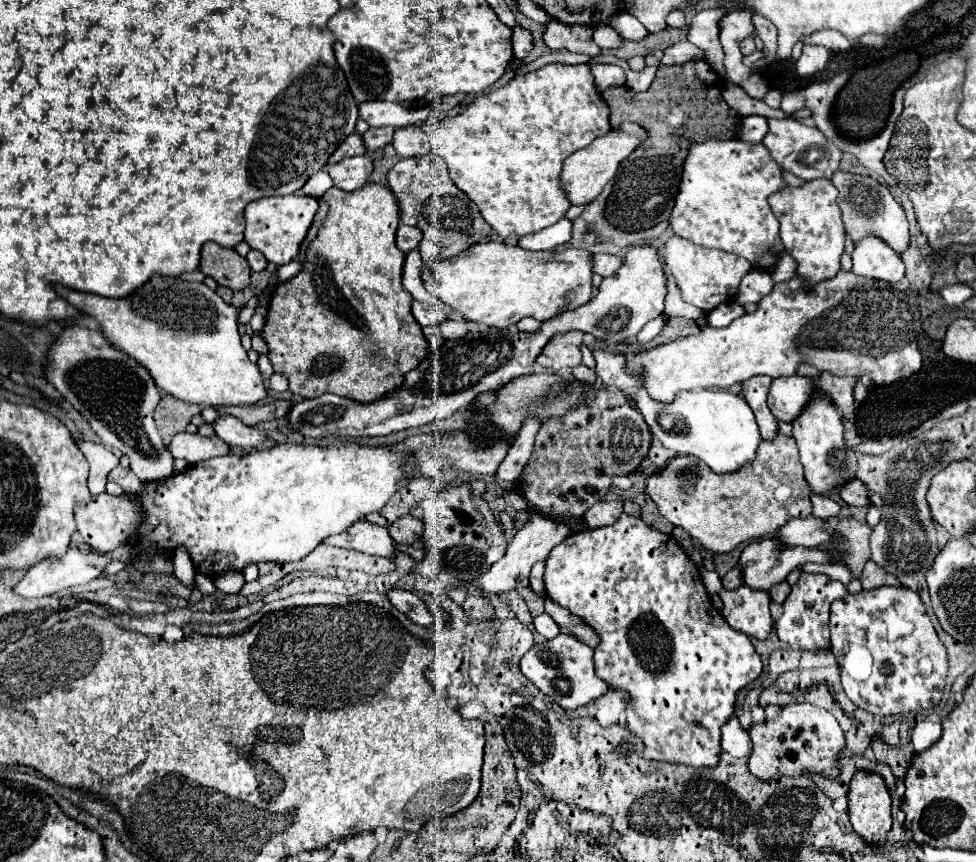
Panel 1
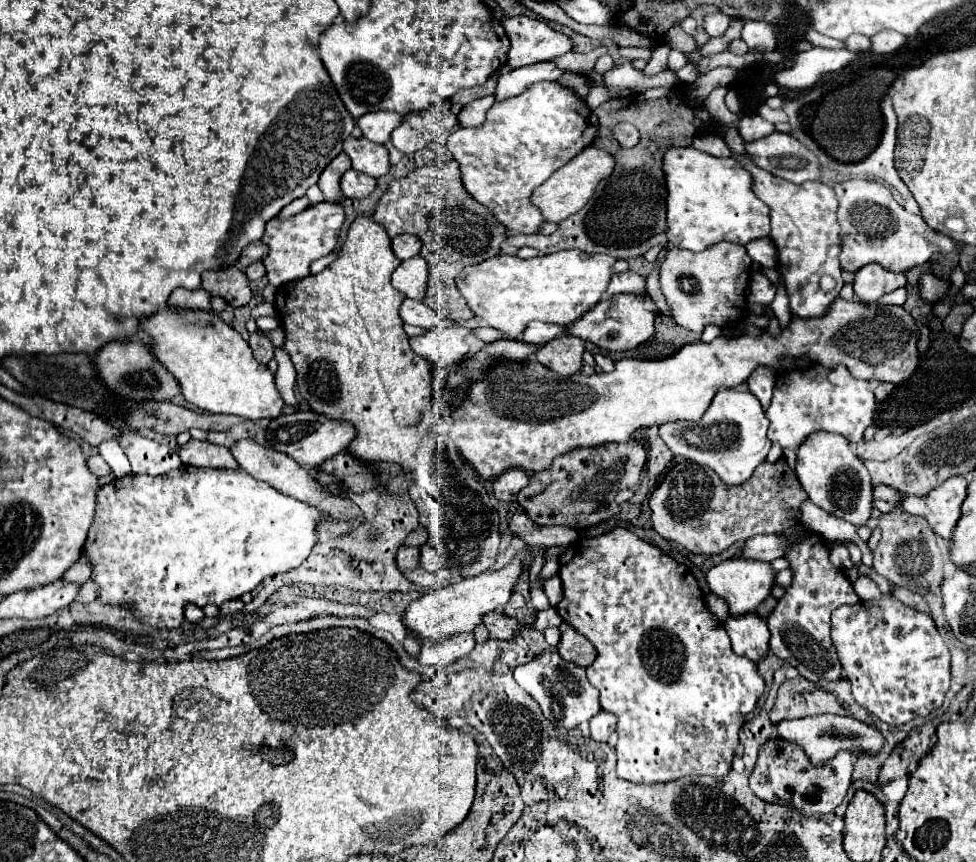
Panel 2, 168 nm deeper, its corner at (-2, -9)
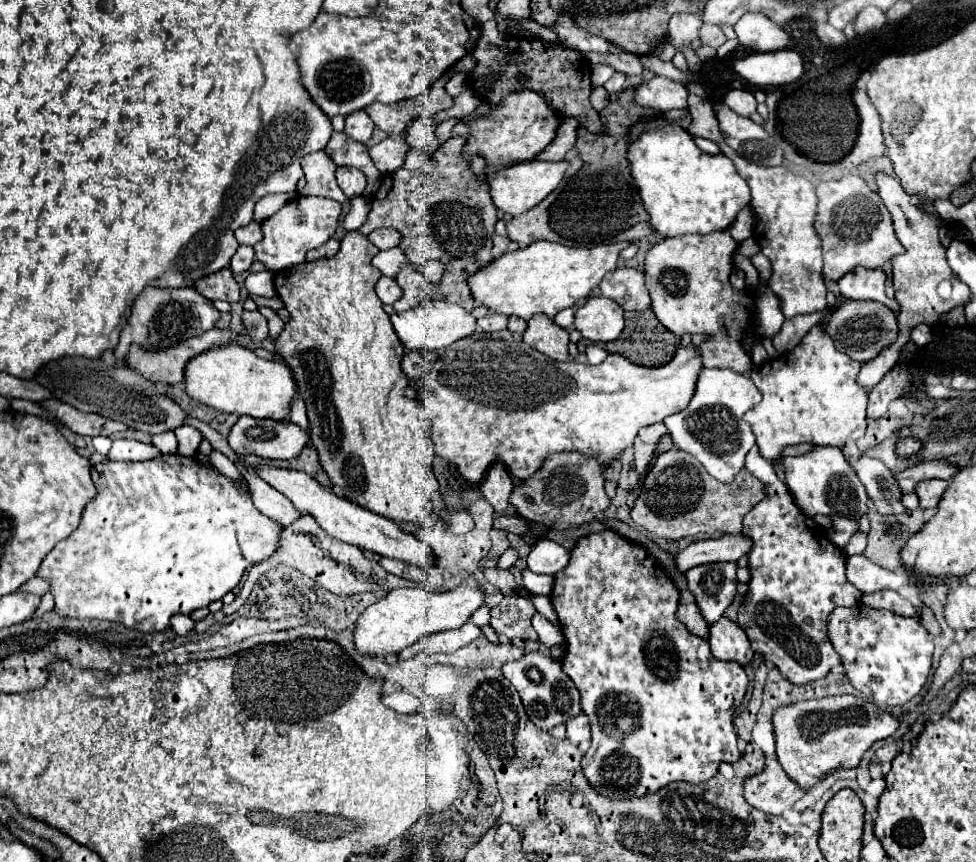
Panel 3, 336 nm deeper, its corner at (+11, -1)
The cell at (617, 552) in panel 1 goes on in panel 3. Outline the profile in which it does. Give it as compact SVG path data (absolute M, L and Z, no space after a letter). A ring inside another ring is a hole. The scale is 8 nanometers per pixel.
M602 531L588 535L576 543L572 549L572 557L568 567L558 571L554 575L554 589L550 593L550 601L558 613L562 633L566 637L566 653L562 657L562 671L576 683L576 689L582 695L582 713L588 715L590 727L592 727L592 743L586 755L582 757L582 775L594 787L600 795L610 799L628 799L628 797L644 797L648 793L656 793L658 789L674 783L674 781L686 781L686 783L704 783L710 777L716 775L720 763L736 763L744 753L736 747L738 735L732 725L732 717L736 707L742 703L744 693L748 689L748 677L742 669L742 665L736 665L732 661L718 661L710 653L710 645L706 639L692 635L684 623L676 619L676 607L678 607L678 589L676 585L666 577L658 561L640 545L624 541L616 531Z

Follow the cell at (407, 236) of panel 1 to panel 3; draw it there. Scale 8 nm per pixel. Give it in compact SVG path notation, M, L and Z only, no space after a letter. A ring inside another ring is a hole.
M376 229L366 235L370 243L374 243L378 249L392 249L400 243L400 233L396 229Z

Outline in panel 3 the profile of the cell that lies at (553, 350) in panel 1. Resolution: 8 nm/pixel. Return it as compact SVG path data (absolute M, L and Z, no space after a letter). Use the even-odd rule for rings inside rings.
M538 313L528 321L528 329L524 331L524 341L556 361L568 359L568 343L570 343L568 331L558 327L552 319L544 317L542 313Z

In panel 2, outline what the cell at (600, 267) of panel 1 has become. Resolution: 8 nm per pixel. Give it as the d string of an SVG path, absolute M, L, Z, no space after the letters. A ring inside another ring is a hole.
M625 271L625 273L615 273L611 277L611 283L607 287L607 295L617 295L617 293L643 293L645 291L645 277Z

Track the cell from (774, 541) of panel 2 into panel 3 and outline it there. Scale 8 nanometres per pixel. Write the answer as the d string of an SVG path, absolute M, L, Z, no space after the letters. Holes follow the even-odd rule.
M722 535L716 539L700 539L690 543L686 549L674 555L674 565L678 571L688 571L696 565L718 563L718 561L738 561L752 547L744 535Z

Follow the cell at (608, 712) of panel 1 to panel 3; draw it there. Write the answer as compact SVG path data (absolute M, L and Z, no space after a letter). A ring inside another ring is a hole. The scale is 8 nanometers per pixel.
M584 713L566 721L566 739L576 743L576 745L590 739L590 723L588 723L588 717Z

